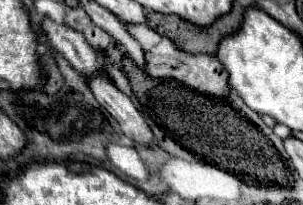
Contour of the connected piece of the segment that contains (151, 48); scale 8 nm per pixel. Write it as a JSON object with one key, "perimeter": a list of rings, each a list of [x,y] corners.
{"perimeter":[[[124,24],[128,34],[132,34],[132,38],[138,40],[138,44],[144,50],[146,56],[146,72],[152,78],[174,78],[194,90],[202,90],[204,94],[212,94],[212,96],[224,96],[226,88],[228,88],[228,74],[224,70],[224,66],[218,62],[216,56],[212,54],[188,54],[184,50],[180,50],[172,40],[164,38],[162,34],[158,34],[156,30],[152,30],[146,24]]]}

